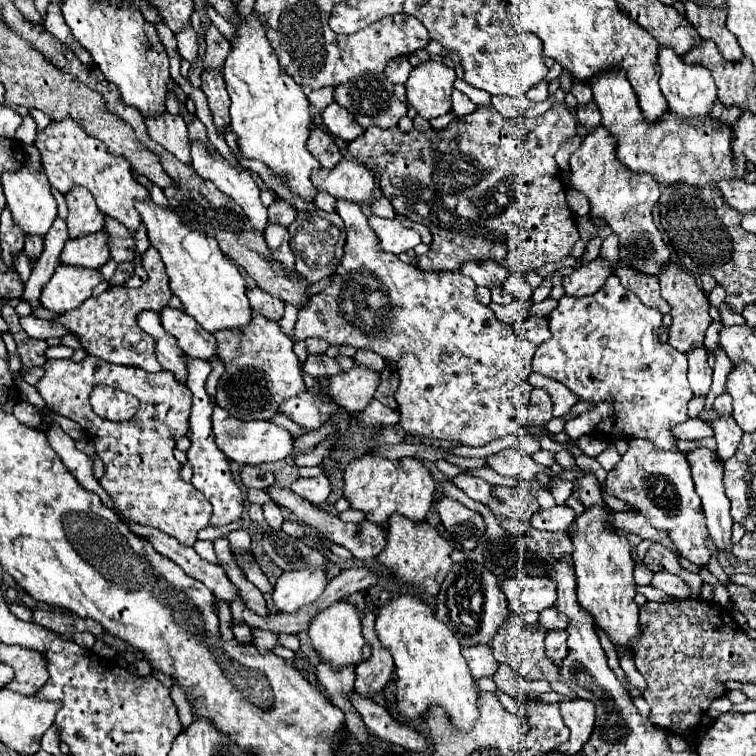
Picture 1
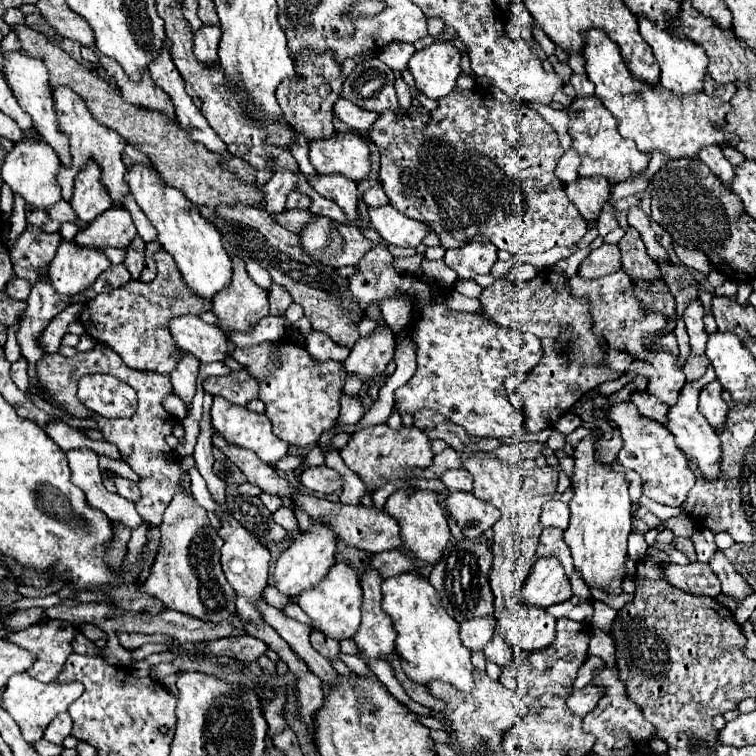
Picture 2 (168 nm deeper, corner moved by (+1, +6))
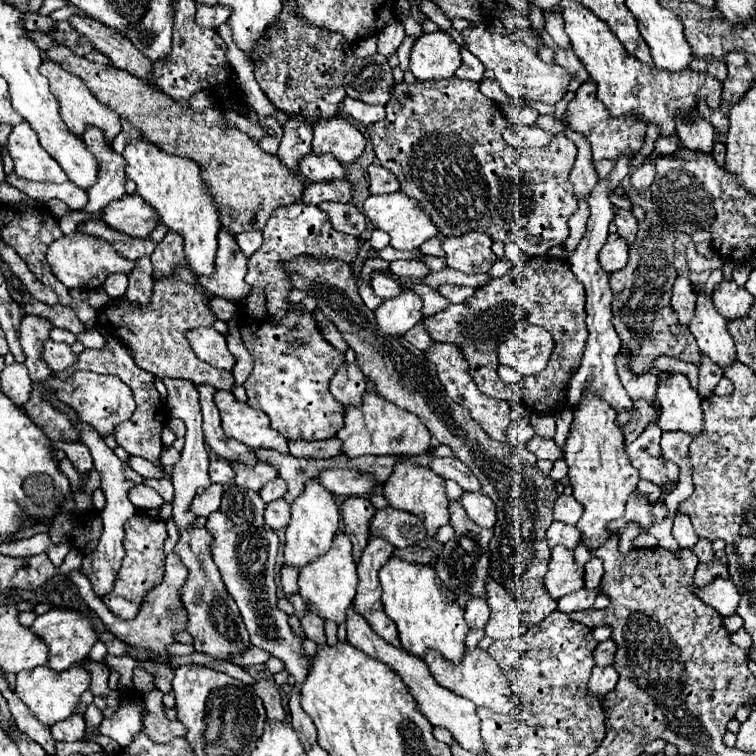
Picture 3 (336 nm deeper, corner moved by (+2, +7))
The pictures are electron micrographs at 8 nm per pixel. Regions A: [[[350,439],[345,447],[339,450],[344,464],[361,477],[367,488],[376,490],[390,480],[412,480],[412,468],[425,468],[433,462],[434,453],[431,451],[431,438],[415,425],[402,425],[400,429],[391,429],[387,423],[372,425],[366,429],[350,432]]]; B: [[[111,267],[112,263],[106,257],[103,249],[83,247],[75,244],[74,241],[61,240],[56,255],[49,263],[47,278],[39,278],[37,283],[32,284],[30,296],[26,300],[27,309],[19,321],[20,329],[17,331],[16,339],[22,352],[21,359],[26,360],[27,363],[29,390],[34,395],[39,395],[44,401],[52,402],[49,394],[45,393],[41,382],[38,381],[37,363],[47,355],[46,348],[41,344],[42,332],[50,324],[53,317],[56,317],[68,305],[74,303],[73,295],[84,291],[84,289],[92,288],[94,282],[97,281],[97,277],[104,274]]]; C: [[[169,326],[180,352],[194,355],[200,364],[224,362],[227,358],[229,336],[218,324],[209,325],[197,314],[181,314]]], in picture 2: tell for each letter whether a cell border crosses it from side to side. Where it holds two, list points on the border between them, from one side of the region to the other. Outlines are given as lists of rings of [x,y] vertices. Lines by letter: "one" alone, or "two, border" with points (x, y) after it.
A: one
B: two, border (46, 279), (56, 291), (71, 296)
C: one

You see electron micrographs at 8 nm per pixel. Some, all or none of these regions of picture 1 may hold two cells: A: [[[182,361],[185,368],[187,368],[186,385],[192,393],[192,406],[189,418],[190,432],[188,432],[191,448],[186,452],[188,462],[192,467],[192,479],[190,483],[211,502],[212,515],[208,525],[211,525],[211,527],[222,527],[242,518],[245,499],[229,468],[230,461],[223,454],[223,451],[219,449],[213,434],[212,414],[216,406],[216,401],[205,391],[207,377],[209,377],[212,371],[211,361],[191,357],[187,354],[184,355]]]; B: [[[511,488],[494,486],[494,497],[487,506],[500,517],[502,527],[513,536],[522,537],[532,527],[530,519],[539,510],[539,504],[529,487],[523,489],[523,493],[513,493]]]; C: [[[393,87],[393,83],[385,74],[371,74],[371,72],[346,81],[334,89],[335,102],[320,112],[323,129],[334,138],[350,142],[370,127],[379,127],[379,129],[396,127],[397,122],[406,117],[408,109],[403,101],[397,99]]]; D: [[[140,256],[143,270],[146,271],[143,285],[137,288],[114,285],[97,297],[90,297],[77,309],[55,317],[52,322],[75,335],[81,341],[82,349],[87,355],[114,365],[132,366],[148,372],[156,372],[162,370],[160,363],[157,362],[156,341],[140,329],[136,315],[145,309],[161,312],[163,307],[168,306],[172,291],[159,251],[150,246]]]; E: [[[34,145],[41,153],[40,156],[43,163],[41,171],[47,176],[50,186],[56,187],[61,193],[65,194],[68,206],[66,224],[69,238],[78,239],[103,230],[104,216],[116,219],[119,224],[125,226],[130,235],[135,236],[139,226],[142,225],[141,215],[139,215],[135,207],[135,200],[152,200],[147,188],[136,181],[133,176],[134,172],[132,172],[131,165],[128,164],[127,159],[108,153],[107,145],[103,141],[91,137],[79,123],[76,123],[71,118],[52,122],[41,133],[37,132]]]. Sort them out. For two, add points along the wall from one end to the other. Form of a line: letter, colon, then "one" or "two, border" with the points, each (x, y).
A: one
B: one
C: two, border (335, 102), (341, 105), (363, 130)
D: one
E: two, border (65, 194), (73, 186), (83, 185), (90, 192), (96, 207), (104, 215)

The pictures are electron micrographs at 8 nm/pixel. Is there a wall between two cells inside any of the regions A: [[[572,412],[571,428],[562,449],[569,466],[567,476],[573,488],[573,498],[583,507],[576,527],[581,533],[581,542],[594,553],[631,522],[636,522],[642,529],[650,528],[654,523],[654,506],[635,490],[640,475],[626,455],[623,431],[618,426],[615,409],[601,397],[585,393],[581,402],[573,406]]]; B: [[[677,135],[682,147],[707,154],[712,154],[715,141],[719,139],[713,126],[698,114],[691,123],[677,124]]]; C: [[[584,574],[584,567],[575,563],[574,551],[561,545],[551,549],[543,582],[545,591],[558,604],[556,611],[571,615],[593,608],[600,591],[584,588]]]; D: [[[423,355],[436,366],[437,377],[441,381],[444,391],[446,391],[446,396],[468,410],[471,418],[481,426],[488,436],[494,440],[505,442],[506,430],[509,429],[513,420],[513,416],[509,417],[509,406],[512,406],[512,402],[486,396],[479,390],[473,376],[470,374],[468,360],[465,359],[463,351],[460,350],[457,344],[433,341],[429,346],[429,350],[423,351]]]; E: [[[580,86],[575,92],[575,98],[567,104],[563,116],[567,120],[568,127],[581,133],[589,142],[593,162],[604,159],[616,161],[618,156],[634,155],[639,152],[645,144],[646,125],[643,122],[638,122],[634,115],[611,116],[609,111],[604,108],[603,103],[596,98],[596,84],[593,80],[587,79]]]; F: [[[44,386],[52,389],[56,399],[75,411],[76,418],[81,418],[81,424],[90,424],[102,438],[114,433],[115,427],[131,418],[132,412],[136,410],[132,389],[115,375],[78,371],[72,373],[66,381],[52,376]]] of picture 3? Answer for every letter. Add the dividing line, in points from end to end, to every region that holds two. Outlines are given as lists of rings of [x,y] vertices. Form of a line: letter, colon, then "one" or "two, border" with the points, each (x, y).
A: two, border (635, 491), (626, 499), (624, 514), (608, 523), (609, 529), (615, 535)
B: one
C: two, border (583, 587), (577, 591), (566, 593), (556, 601)
D: one
E: one
F: one

